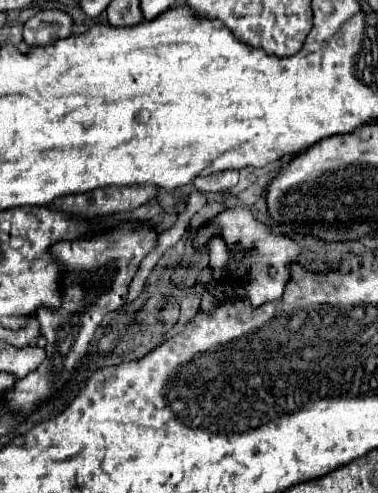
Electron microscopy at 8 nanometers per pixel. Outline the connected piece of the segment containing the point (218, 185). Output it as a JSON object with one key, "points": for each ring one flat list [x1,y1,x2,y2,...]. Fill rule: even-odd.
{"points":[[227,170,221,174,211,174,209,178,195,178,193,184,199,192,227,192,231,190,239,180,239,172]]}

